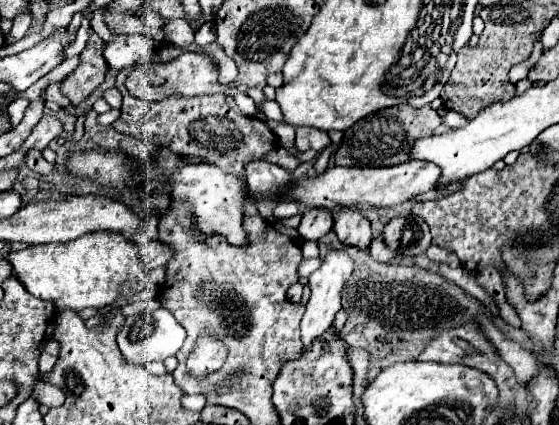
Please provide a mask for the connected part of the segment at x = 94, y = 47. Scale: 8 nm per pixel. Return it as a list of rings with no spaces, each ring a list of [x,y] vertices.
[[[91,32],[89,44],[81,52],[81,64],[73,70],[71,76],[63,80],[61,90],[73,104],[83,102],[105,80],[107,64],[103,58],[103,48],[103,40],[95,32]]]

